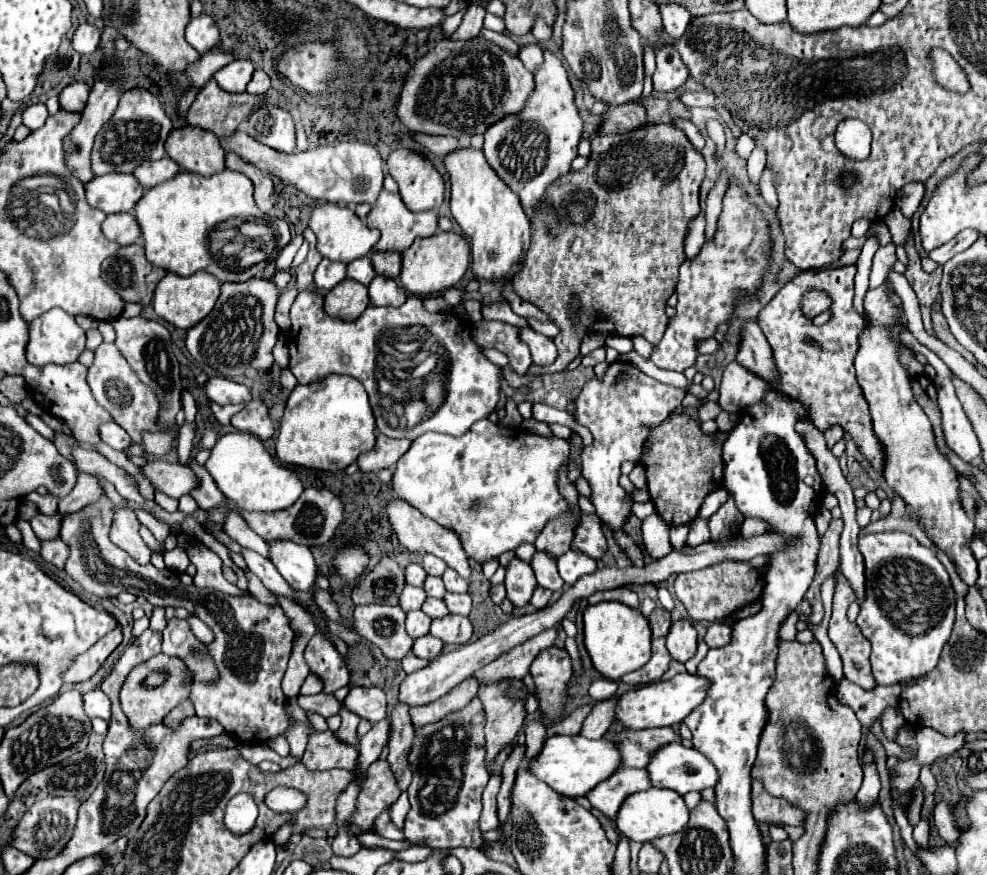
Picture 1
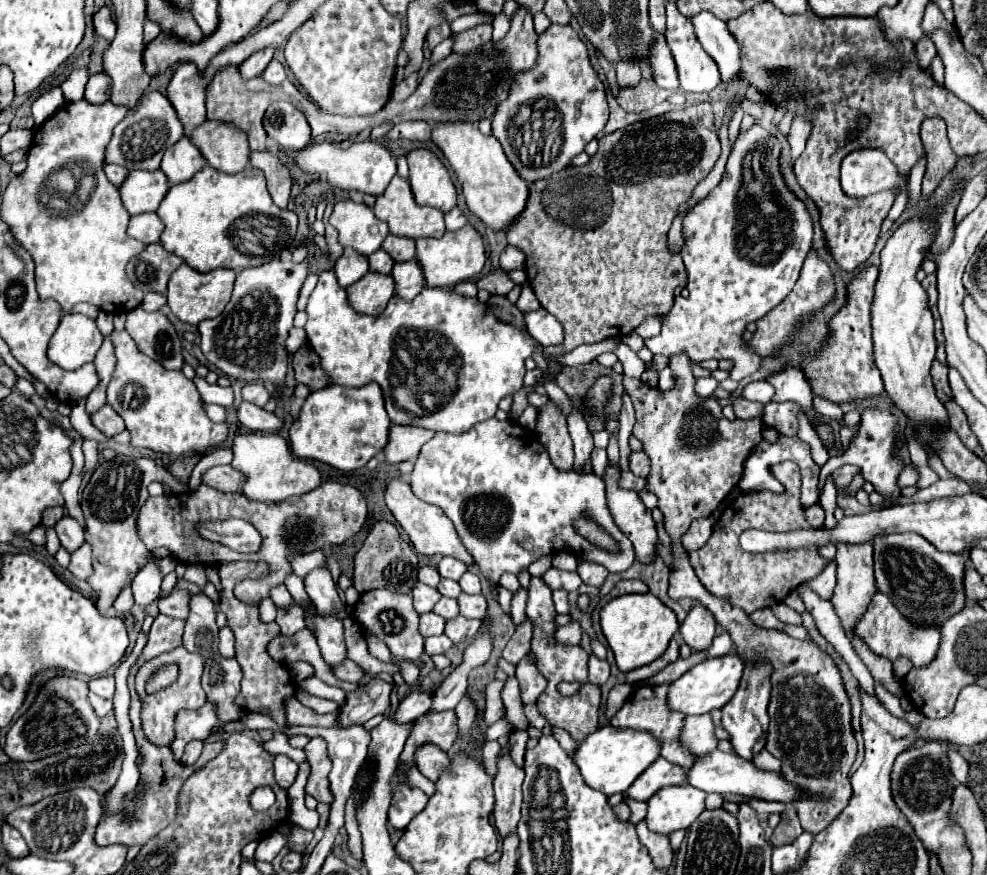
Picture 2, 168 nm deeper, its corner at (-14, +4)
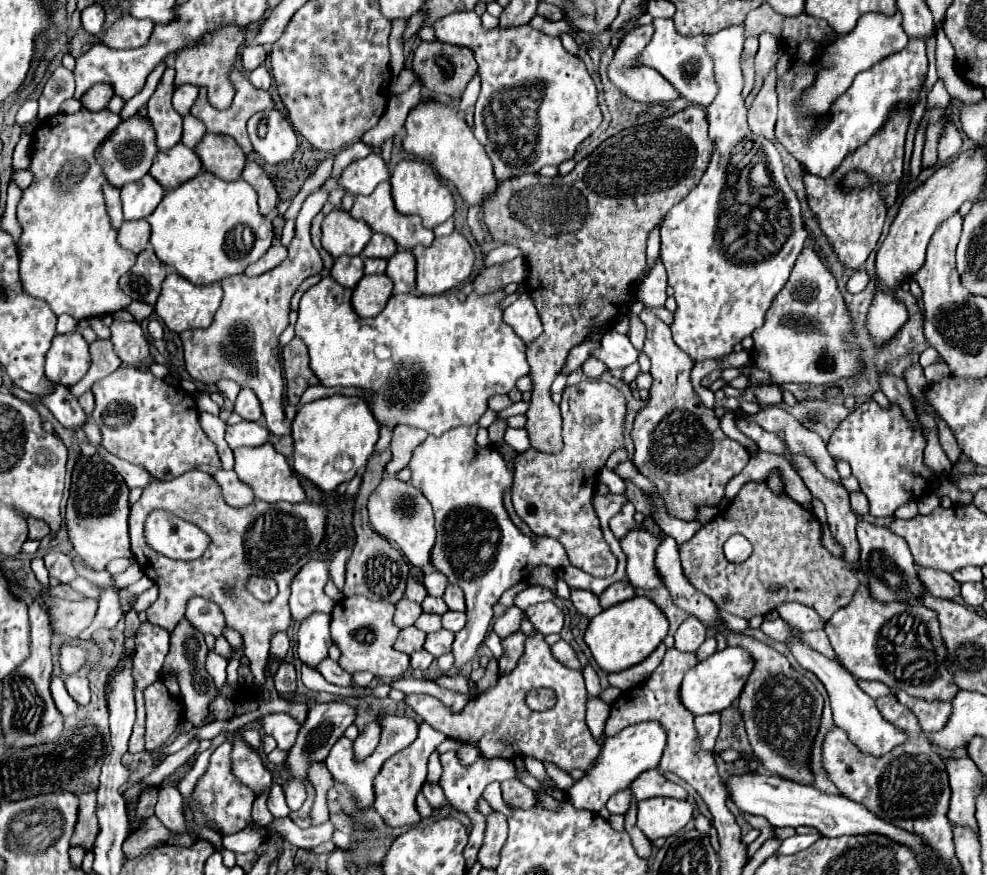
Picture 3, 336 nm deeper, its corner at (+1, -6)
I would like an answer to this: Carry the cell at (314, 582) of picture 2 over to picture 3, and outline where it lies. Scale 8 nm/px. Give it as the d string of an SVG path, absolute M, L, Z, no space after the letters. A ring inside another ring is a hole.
M313 612L301 622L297 632L297 654L301 662L315 668L327 656L327 650L333 644L329 636L329 622L329 614L323 612Z

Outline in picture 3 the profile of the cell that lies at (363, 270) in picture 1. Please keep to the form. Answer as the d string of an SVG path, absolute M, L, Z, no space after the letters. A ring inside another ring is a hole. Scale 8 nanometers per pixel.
M363 258L363 262L365 262L365 268L363 268L365 274L383 274L387 266L387 262L381 258Z

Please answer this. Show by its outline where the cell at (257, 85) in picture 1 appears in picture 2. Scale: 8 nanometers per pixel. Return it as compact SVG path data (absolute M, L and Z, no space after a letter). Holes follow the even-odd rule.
M272 60L272 62L268 64L268 68L264 70L262 78L264 78L268 84L280 84L280 82L286 80L286 68L284 68L278 60Z

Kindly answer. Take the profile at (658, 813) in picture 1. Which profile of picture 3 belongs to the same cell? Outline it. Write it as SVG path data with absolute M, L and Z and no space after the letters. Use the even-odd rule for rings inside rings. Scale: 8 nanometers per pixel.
M649 798L637 804L637 828L649 838L657 840L681 832L693 818L693 806L687 800Z

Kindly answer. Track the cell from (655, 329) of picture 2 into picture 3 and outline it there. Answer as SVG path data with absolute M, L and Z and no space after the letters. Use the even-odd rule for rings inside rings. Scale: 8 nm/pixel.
M629 316L629 332L627 332L631 344L641 350L643 348L643 342L645 342L645 326L643 322L637 318L637 316Z

